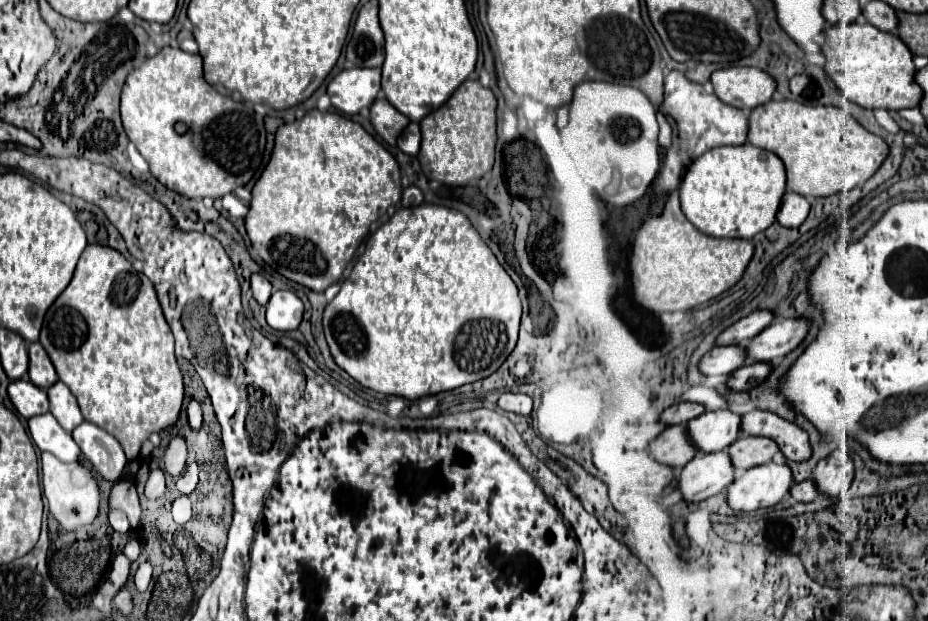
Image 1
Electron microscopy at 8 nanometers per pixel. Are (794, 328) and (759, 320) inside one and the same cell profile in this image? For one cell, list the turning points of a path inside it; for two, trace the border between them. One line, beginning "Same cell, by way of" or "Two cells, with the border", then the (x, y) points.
Two cells, with the border (745, 344), (747, 344), (747, 342), (750, 339), (756, 337), (758, 333), (764, 331), (764, 329), (766, 329), (768, 325), (771, 325), (776, 317)

